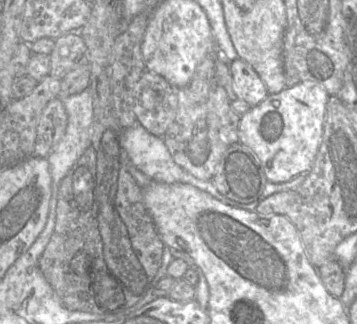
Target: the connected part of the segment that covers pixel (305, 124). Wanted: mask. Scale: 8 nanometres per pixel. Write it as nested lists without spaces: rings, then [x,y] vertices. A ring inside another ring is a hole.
[[[305,81],[292,87],[285,87],[277,94],[269,94],[261,103],[250,108],[241,116],[239,142],[254,152],[261,162],[265,176],[270,183],[285,183],[300,174],[308,174],[322,142],[324,119],[330,96],[318,82]]]

